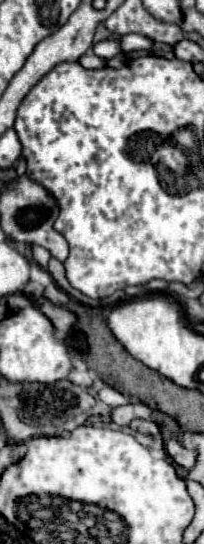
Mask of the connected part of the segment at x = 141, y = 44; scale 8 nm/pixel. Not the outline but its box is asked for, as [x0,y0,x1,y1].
[119,34,153,54]

